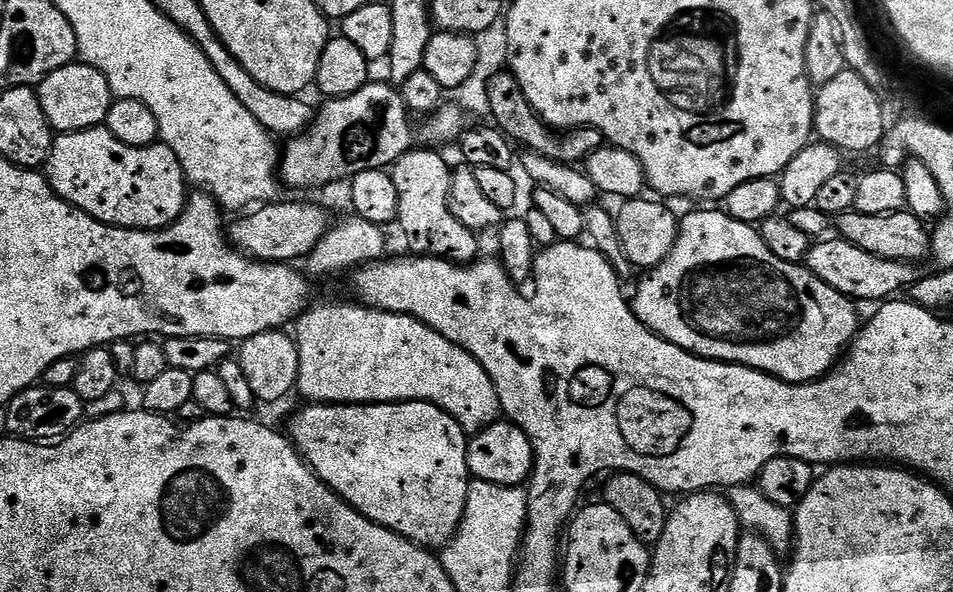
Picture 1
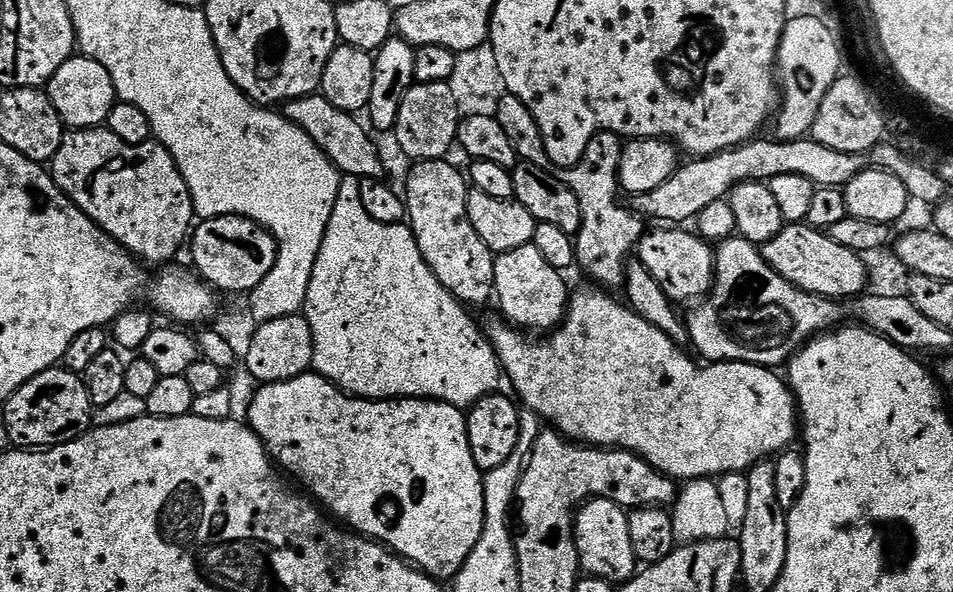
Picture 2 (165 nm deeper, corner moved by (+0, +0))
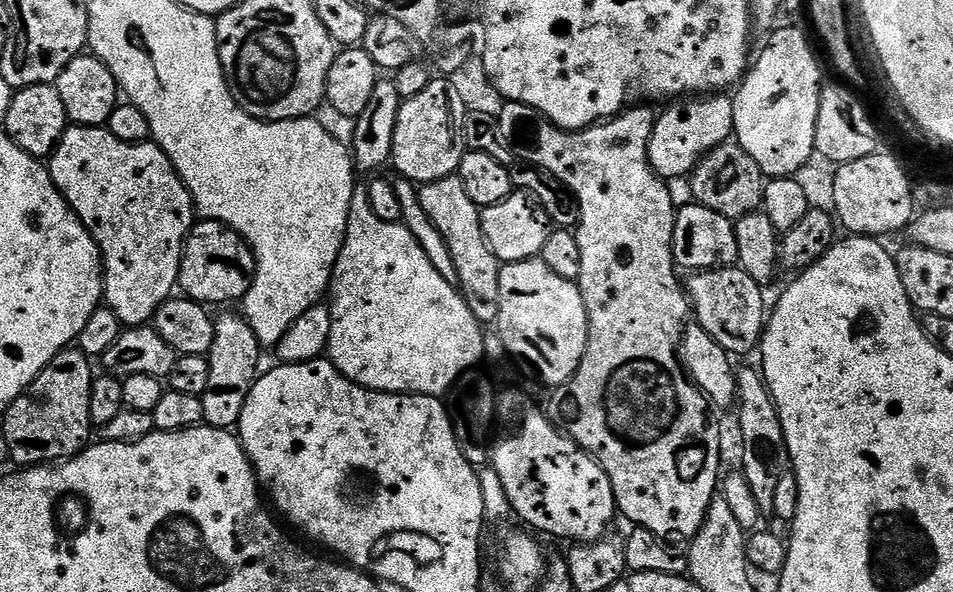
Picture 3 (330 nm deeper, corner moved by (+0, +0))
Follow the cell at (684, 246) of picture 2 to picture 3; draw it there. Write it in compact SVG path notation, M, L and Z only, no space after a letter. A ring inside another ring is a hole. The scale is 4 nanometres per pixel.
M733 266L731 268L716 268L713 272L697 272L689 275L686 280L686 291L690 301L691 311L694 313L695 323L702 326L702 330L706 330L706 334L710 334L710 338L714 338L714 342L718 342L718 346L722 346L733 357L739 358L739 356L748 356L751 352L755 353L760 347L760 337L764 335L764 325L766 323L766 308L764 312L764 292L765 289L758 282L754 282L754 278L750 278L750 274L743 272L739 266Z

